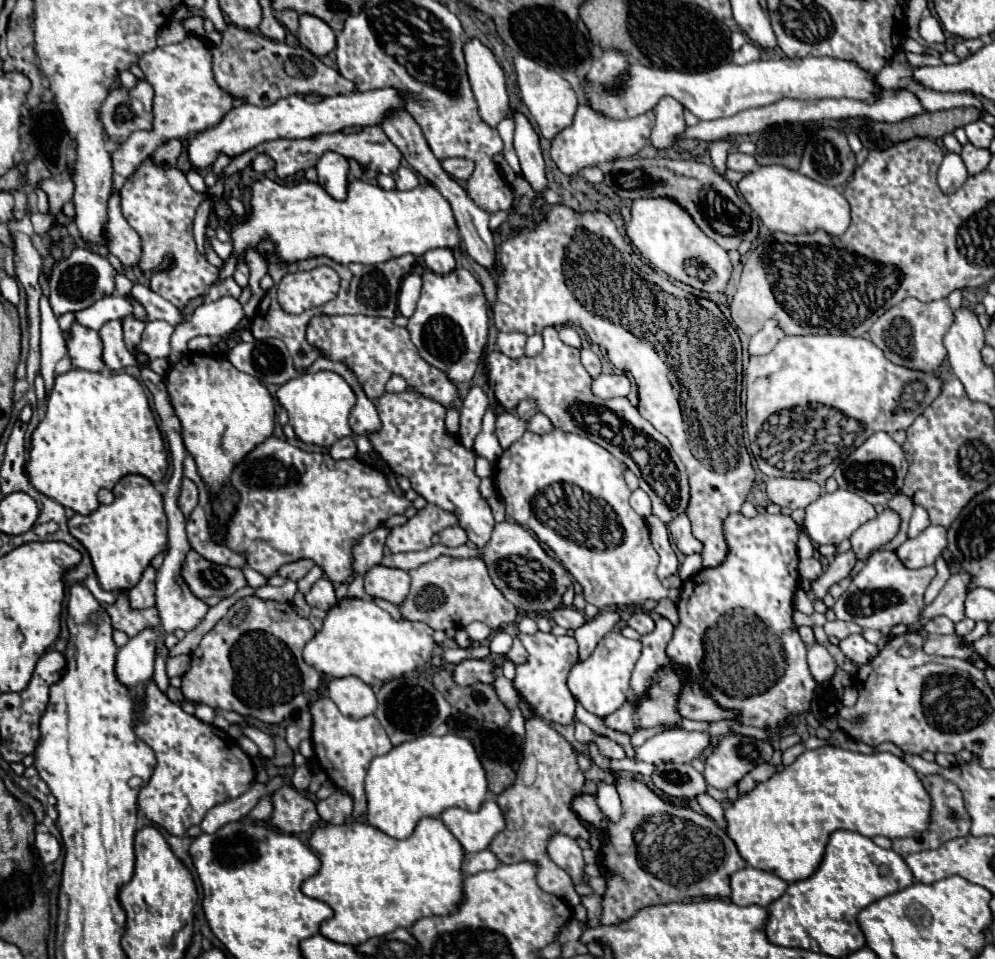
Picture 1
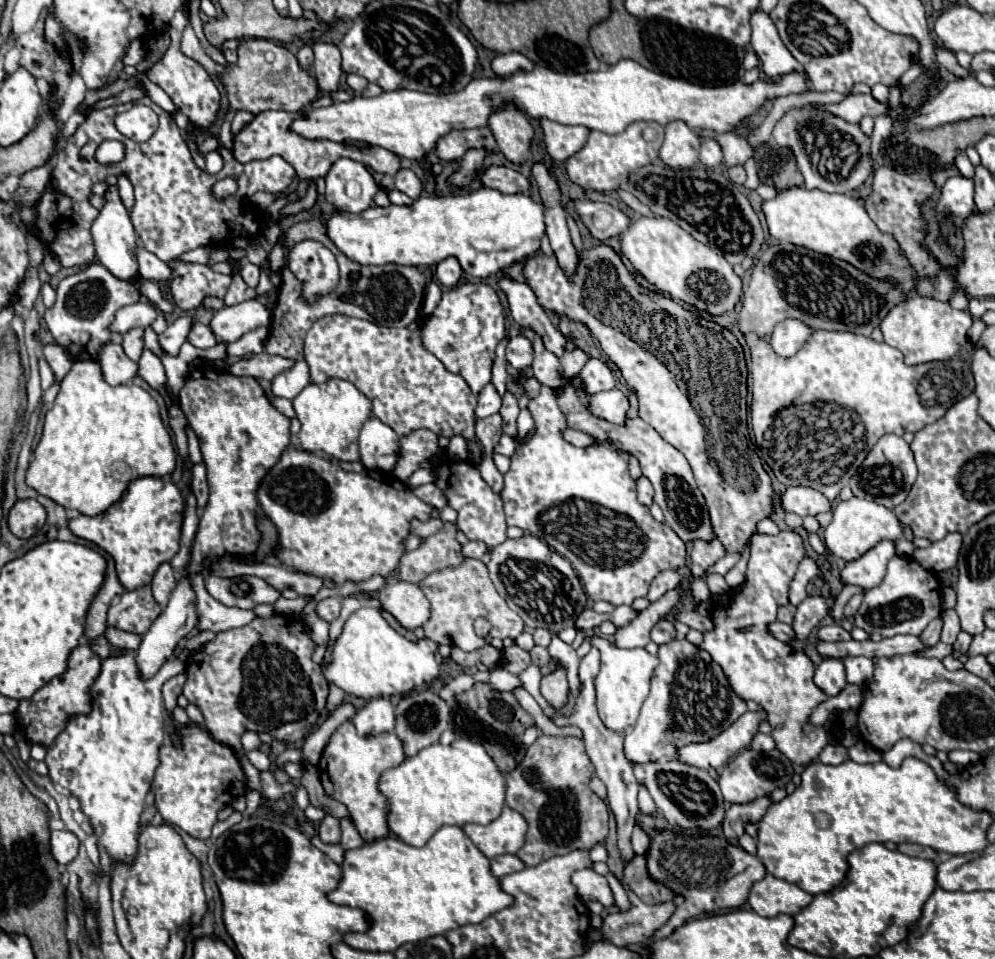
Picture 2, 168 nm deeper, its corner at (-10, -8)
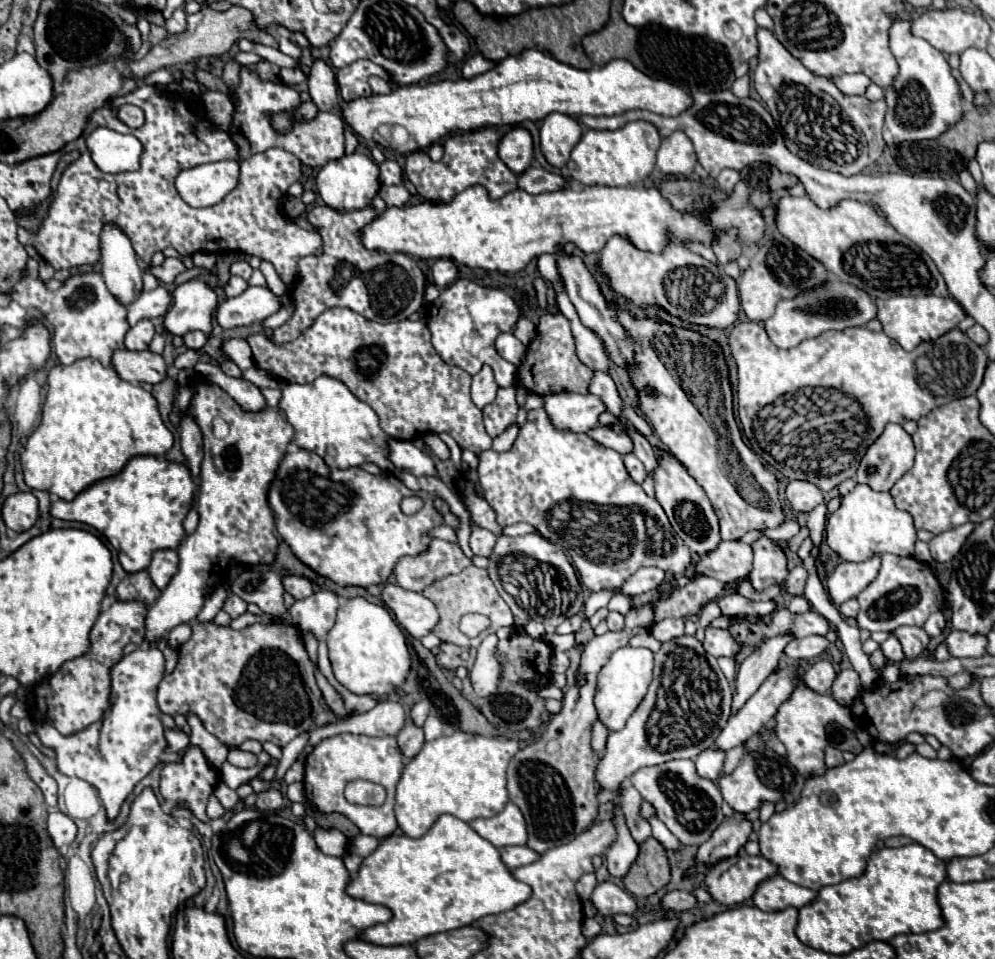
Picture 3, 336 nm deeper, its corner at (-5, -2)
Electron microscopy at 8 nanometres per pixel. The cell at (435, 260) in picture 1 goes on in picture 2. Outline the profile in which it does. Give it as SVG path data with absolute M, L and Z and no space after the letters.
M446 258L436 266L436 280L442 286L452 288L460 282L460 278L462 278L462 268L460 268L460 262L456 258Z

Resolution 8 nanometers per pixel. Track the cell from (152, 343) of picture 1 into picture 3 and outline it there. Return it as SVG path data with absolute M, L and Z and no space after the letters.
M201 280L185 282L173 292L173 304L165 316L165 328L175 336L201 330L209 338L215 308L217 294L211 286Z

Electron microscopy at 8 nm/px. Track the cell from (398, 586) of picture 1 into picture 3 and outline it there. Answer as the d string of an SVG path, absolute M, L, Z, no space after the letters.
M387 584L383 588L381 600L389 610L393 610L399 626L417 640L433 632L439 622L437 608L431 600L427 600L423 594L403 590L397 584Z

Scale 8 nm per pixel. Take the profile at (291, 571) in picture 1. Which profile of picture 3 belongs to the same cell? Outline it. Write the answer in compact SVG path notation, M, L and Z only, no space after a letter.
M285 576L283 586L285 586L287 594L291 594L295 600L301 600L301 598L307 598L313 594L313 584L301 576Z

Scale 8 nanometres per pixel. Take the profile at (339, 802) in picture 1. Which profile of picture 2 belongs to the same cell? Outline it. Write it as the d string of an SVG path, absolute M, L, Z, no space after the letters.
M346 818L346 820L340 820L340 830L342 830L342 838L340 838L340 846L344 850L350 850L350 848L358 848L364 844L364 840L360 838L352 818Z

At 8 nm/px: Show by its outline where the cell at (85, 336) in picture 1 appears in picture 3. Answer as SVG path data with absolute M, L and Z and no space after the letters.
M117 350L113 354L113 368L117 374L131 382L131 384L159 384L167 378L167 366L161 354L143 350L143 352L129 352Z

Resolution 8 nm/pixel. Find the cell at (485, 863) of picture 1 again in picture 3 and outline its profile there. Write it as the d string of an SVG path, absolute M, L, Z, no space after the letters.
M507 846L507 848L501 848L499 852L501 852L503 862L511 870L515 870L519 866L525 866L525 864L531 864L531 862L537 862L541 858L535 850L531 850L527 846Z

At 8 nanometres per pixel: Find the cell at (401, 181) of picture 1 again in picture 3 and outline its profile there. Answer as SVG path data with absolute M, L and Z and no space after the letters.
M383 160L381 164L379 164L379 172L381 172L381 176L379 176L379 180L383 182L383 184L401 184L401 176L403 176L403 168L395 162L395 160Z

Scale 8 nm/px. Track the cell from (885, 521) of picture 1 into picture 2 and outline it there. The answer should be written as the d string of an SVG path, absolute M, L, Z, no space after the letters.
M882 540L874 548L870 548L860 558L848 562L842 570L842 582L844 584L856 584L864 590L880 584L886 572L888 560L896 554L896 544L892 540Z

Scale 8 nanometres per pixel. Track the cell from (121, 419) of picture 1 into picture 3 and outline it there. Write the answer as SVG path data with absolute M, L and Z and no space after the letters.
M83 358L71 366L57 364L49 370L47 398L43 404L43 416L37 430L27 438L25 452L21 454L21 466L25 484L35 490L45 490L63 500L73 500L81 490L97 480L113 476L123 470L133 456L163 456L173 446L173 434L163 424L155 398L139 384L125 382L113 368L101 366L93 358Z

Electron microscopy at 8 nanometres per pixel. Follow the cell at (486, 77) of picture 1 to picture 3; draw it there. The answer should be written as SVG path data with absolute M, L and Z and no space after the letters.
M525 128L507 132L499 144L499 158L513 174L523 174L533 160L533 140Z

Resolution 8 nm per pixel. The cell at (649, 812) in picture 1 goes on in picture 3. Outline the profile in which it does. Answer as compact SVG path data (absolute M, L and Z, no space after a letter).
M733 856L711 866L705 884L717 902L735 906L749 900L757 886L775 874L777 866L763 856Z

